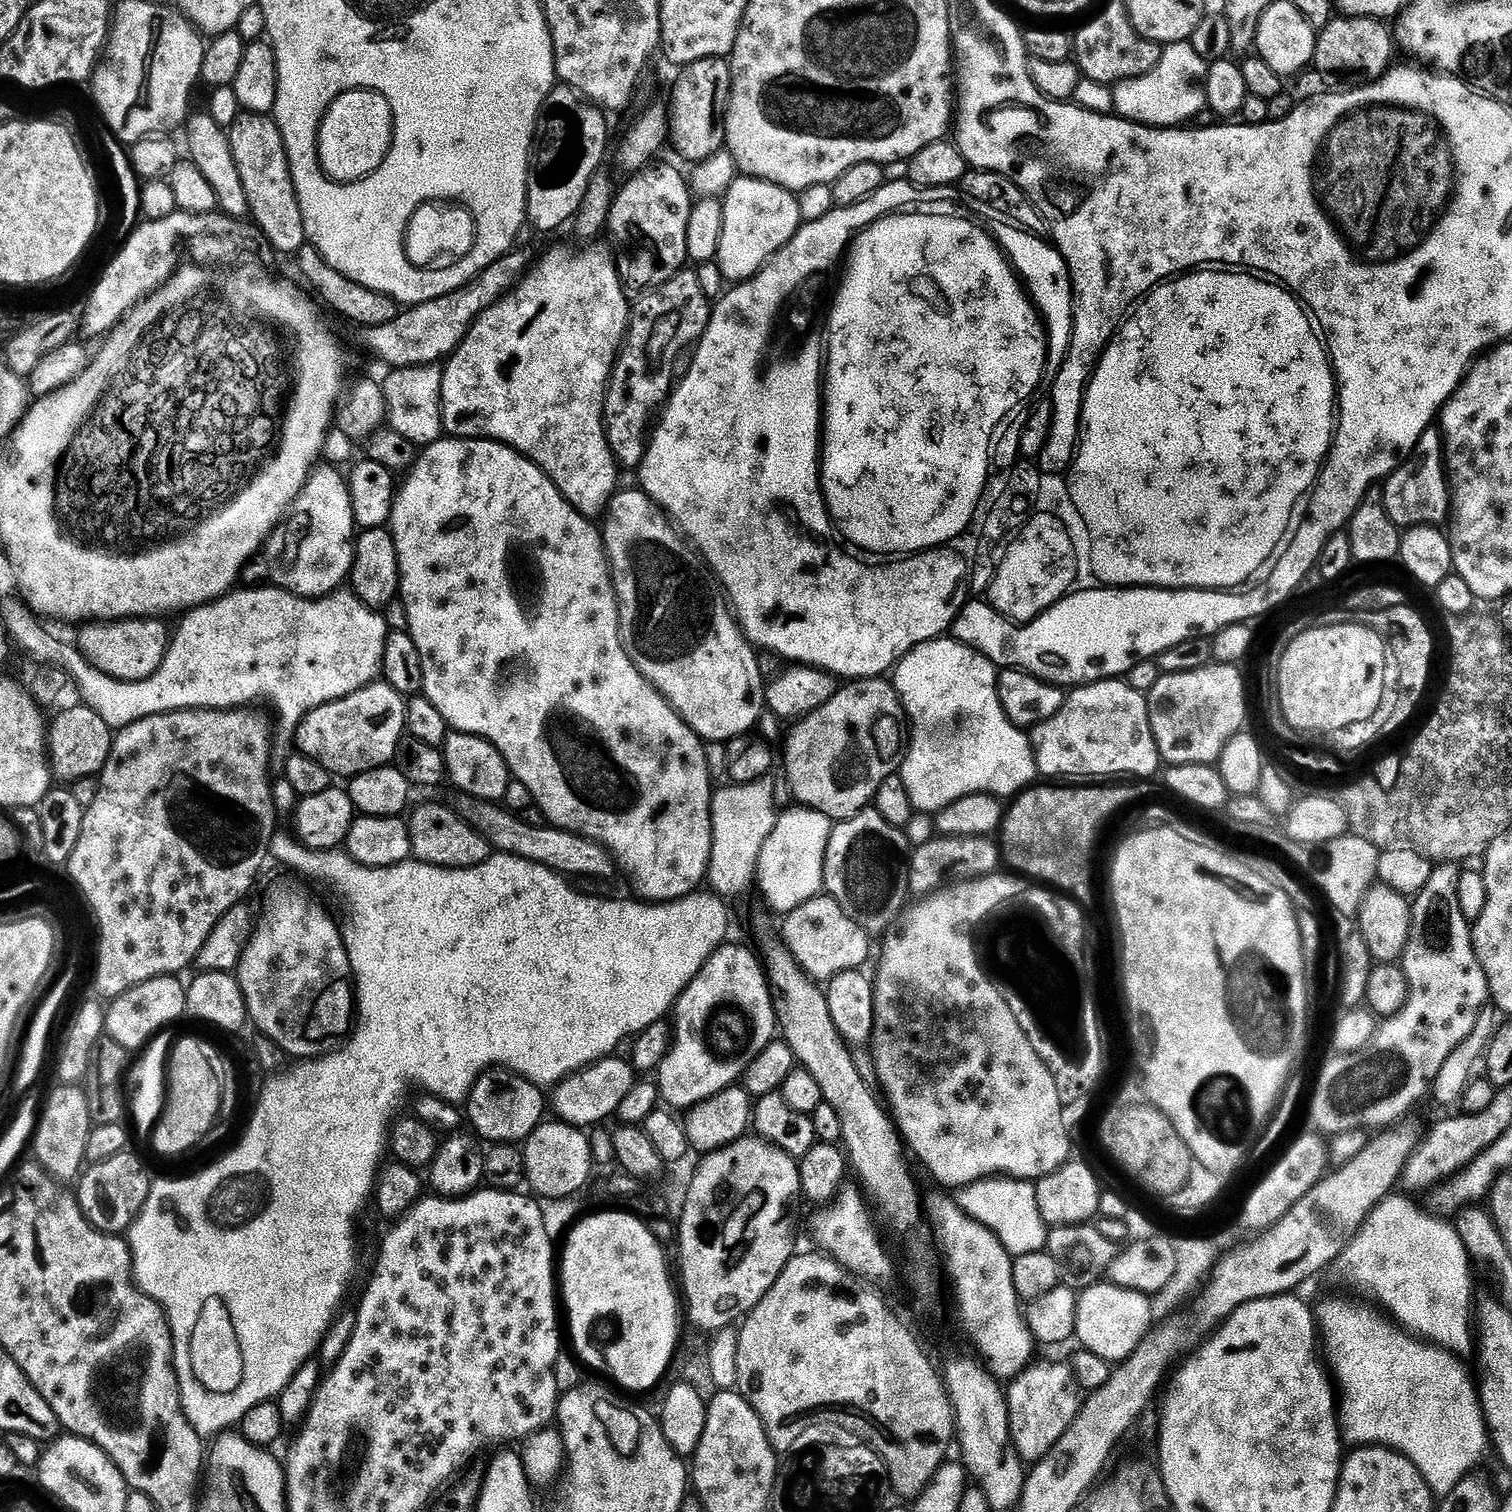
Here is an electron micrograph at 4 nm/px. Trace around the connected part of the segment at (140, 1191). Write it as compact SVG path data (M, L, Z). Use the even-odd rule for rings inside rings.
M132 1150L119 1152L114 1154L114 1158L87 1165L86 1171L78 1180L80 1208L85 1218L98 1231L109 1234L127 1233L136 1221L136 1215L142 1210L153 1183L154 1176L148 1173L147 1166L132 1153Z

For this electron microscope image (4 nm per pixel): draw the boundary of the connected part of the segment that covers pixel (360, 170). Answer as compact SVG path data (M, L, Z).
M347 89L329 105L318 131L318 161L333 183L357 183L373 173L392 147L393 116L386 98L368 89Z

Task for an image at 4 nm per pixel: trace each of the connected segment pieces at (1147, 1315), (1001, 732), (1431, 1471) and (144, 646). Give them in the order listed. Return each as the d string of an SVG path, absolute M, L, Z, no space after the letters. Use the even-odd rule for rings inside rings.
M1101 1282L1093 1284L1090 1288L1085 1288L1079 1293L1076 1301L1076 1334L1075 1339L1080 1348L1089 1348L1098 1358L1109 1362L1123 1362L1129 1356L1136 1353L1136 1348L1152 1331L1154 1319L1152 1320L1152 1304L1147 1295L1142 1292L1135 1292L1129 1288L1119 1288L1117 1284L1111 1282Z
M951 638L931 640L910 650L896 663L890 683L900 695L910 725L910 739L898 775L917 813L938 813L955 800L979 792L987 792L997 798L1012 798L1025 791L1035 781L1032 779L1037 779L1036 753L1029 733L1010 722L1004 713L997 665L987 660L981 652Z
M1324 1300L1314 1312L1322 1337L1322 1352L1338 1385L1343 1439L1352 1446L1379 1446L1401 1452L1414 1462L1437 1497L1449 1496L1454 1486L1475 1473L1472 1471L1479 1466L1484 1451L1490 1448L1490 1433L1484 1422L1477 1381L1468 1377L1459 1355L1405 1332L1383 1311L1364 1304L1355 1304L1352 1300Z
M129 618L107 622L88 622L79 629L80 653L102 674L110 674L115 680L145 680L162 666L168 653L170 628L160 618Z

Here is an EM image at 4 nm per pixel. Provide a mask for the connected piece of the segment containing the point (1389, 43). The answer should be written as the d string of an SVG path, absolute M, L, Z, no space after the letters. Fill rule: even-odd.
M1337 15L1316 38L1314 68L1324 76L1345 76L1348 82L1371 82L1393 67L1394 36L1382 20L1365 16ZM1388 27L1388 28L1387 28Z

